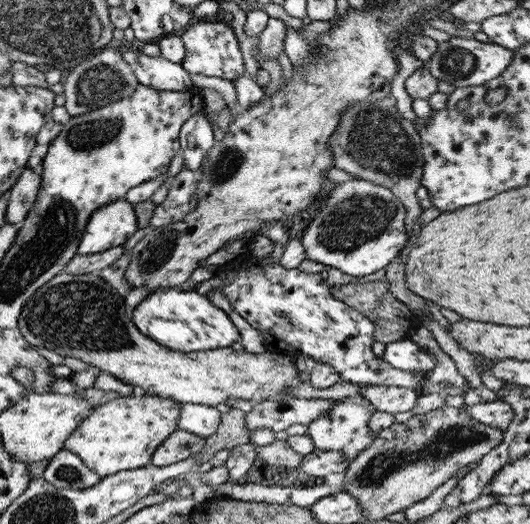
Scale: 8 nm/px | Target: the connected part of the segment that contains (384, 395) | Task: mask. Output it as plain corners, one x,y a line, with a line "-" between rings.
385,384
359,385
359,395
369,399
377,411
389,412
392,415
411,410
419,396
409,388

